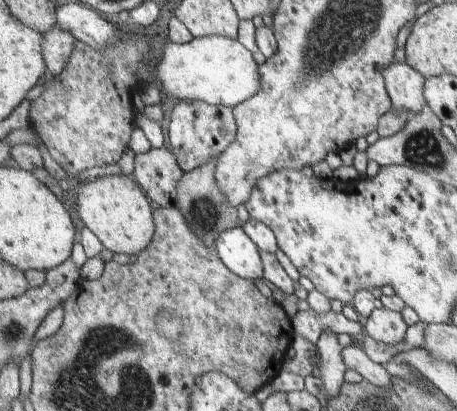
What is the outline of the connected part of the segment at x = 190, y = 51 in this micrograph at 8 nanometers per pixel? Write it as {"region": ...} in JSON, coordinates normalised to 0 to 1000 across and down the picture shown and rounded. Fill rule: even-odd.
{"region":[[[486,85],[422,92],[409,105],[372,100],[335,156],[365,241],[376,248],[446,246],[512,263],[571,217],[569,161],[551,127],[516,95]]]}

